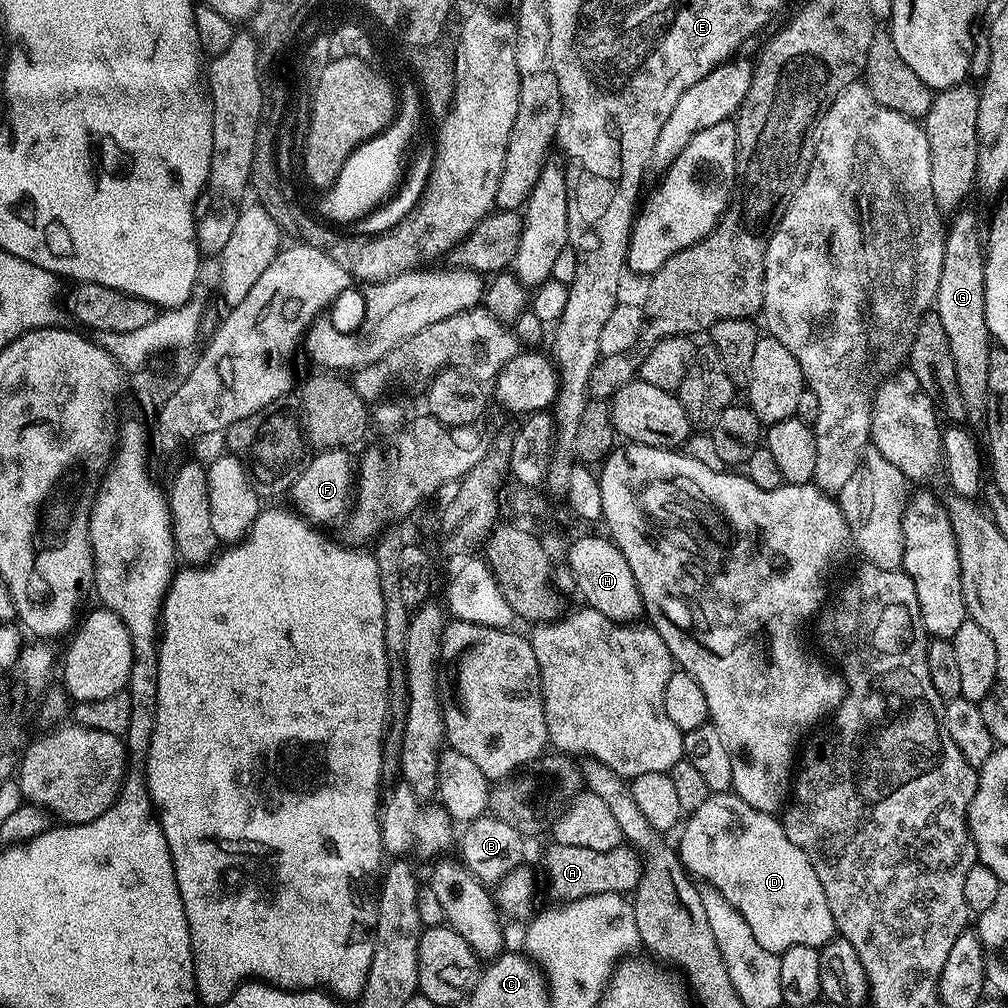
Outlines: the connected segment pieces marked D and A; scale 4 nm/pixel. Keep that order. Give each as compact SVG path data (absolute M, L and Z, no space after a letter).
M718 792L709 794L706 802L691 812L679 832L678 855L689 876L697 881L705 880L721 901L729 903L746 920L758 945L766 951L779 954L790 946L821 949L837 935L826 894L822 894L822 886L818 882L818 874L814 874L810 866L810 858L806 858L806 854L802 854L802 850L786 838L783 823L773 813L754 810L754 806L742 802L742 798L732 792Z
M555 842L549 845L544 852L544 876L548 879L548 892L557 902L569 902L607 892L635 893L640 881L640 863L632 848L621 846L609 852L598 852Z

